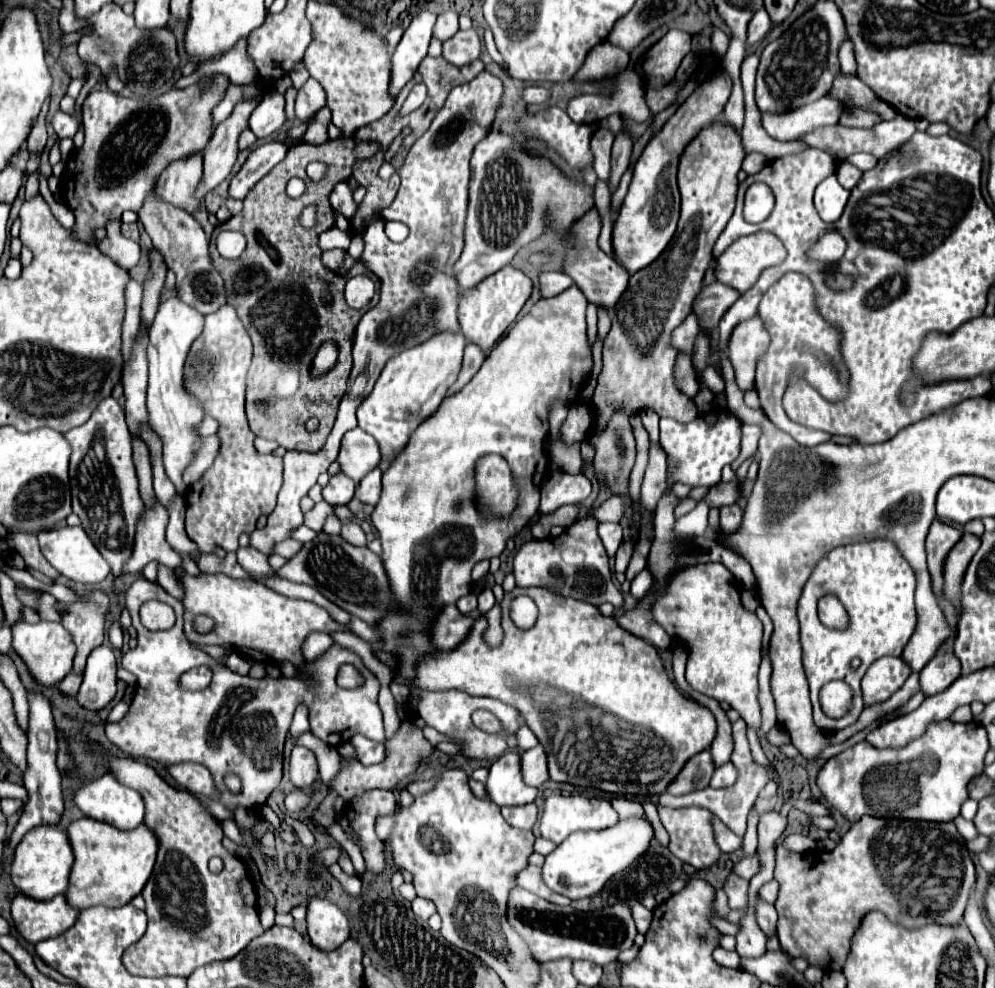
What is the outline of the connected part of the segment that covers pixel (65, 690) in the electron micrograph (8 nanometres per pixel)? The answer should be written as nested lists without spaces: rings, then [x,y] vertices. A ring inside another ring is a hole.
[[[69,673],[61,683],[59,683],[59,691],[67,697],[75,697],[77,691],[79,691],[79,685],[81,685],[81,675],[75,675],[75,673]]]

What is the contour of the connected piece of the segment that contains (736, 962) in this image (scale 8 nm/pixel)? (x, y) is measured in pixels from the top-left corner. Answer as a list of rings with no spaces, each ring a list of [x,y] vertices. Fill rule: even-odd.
[[[715,949],[715,961],[719,961],[719,965],[725,967],[741,967],[741,957],[735,951],[727,951],[727,949]]]

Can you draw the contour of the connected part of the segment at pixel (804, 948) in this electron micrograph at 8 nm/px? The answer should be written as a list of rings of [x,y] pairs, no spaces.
[[[865,815],[841,837],[833,851],[787,851],[783,843],[775,847],[775,879],[779,881],[779,895],[775,909],[779,913],[777,931],[783,951],[789,957],[803,957],[809,965],[823,971],[841,971],[851,949],[851,939],[861,919],[871,911],[881,911],[891,923],[905,929],[917,929],[927,923],[959,925],[969,899],[969,891],[975,885],[975,865],[965,847],[965,839],[955,825],[933,821],[907,821],[895,817],[871,817]]]

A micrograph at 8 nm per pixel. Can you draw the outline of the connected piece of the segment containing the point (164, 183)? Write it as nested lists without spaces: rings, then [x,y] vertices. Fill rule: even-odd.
[[[191,153],[185,159],[175,159],[167,165],[167,169],[163,169],[157,181],[157,193],[165,201],[191,213],[199,205],[193,193],[195,193],[195,187],[201,175],[203,175],[203,155],[201,153],[199,155]]]

